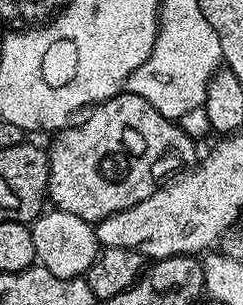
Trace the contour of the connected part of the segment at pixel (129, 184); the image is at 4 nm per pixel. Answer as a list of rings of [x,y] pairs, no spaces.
[[[125,90],[103,104],[93,105],[77,122],[61,129],[53,137],[54,145],[49,145],[49,203],[57,211],[97,222],[143,202],[163,181],[195,163],[194,144],[190,141],[189,134],[181,132],[178,127],[175,121],[161,116],[151,104],[144,102],[144,98]]]

